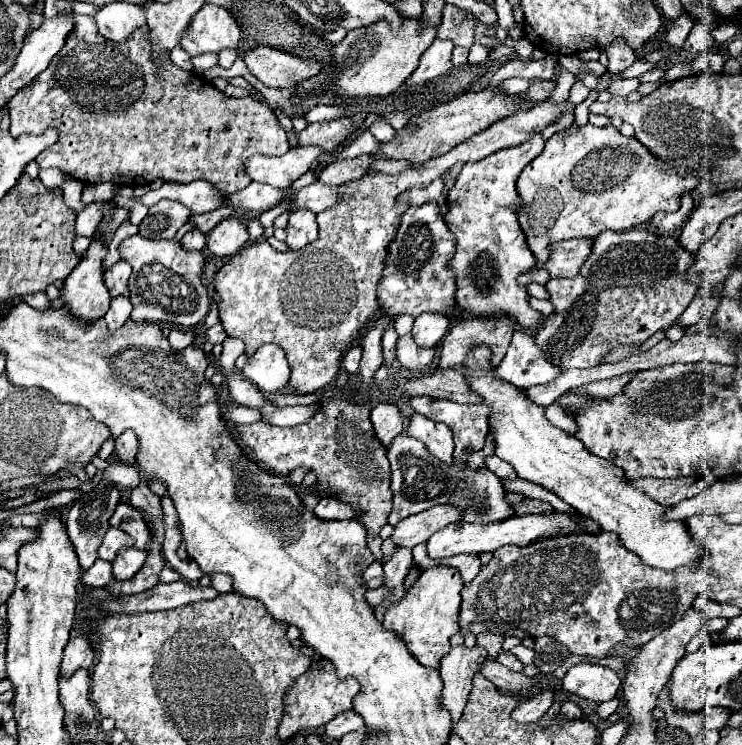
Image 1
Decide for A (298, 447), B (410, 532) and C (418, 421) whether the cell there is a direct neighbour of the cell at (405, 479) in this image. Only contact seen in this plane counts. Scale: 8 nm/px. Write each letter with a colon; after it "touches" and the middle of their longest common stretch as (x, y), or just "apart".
A: touches (389, 485)
B: touches (432, 507)
C: touches (427, 449)

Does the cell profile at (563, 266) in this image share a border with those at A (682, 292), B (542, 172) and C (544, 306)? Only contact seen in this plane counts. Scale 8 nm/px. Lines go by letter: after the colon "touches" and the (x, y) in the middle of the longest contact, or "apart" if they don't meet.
A: touches (578, 268)
B: touches (561, 241)
C: apart

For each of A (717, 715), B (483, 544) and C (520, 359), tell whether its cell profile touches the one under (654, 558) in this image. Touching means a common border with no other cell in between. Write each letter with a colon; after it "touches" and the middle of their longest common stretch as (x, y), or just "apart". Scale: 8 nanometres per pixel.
A: apart
B: touches (592, 519)
C: touches (506, 380)

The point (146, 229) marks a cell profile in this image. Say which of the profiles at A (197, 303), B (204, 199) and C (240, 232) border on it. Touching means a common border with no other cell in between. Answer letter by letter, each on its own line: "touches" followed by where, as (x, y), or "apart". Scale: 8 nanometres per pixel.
A: touches (153, 239)
B: touches (174, 201)
C: apart

